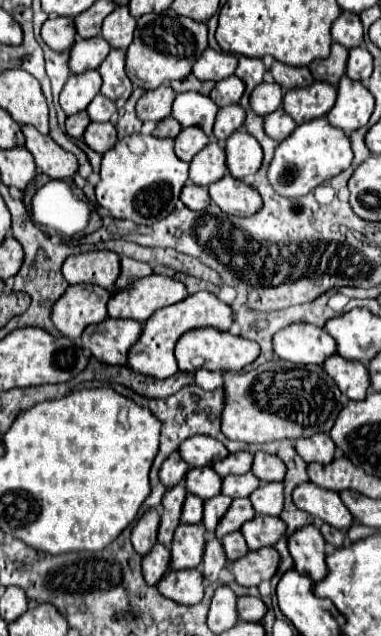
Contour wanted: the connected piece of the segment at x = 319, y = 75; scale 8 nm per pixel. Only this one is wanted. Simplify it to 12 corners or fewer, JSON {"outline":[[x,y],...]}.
{"outline":[[333,44],[329,58],[309,64],[313,78],[337,86],[347,68],[347,48]]}

